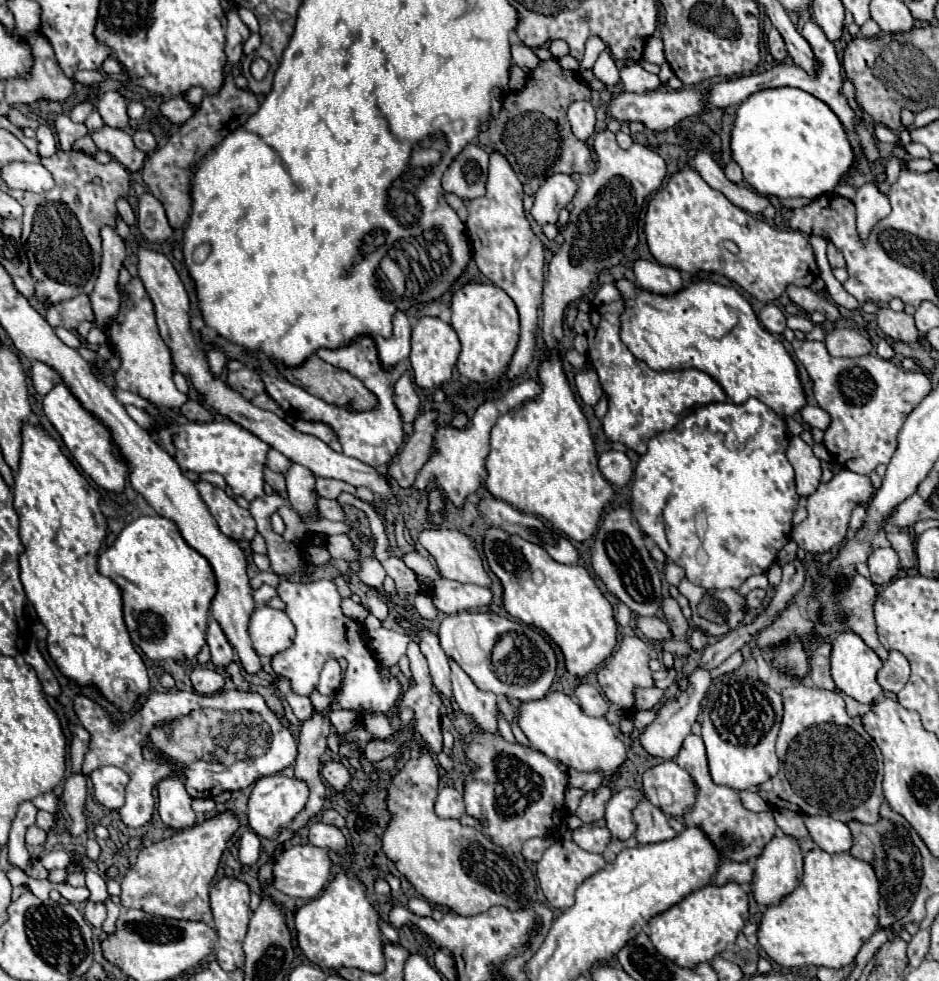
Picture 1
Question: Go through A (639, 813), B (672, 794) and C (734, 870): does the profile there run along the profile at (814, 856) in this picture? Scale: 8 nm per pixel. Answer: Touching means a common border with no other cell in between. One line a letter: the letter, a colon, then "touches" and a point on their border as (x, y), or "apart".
A: apart
B: apart
C: apart

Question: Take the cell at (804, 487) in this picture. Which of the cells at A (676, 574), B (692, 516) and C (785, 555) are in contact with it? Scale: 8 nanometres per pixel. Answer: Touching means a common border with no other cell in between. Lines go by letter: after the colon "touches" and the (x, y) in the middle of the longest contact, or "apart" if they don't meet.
A: apart
B: touches (792, 467)
C: apart

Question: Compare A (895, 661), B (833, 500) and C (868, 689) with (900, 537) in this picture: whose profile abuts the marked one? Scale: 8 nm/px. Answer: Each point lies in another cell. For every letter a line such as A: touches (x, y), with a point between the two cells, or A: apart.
A: apart
B: apart
C: apart

